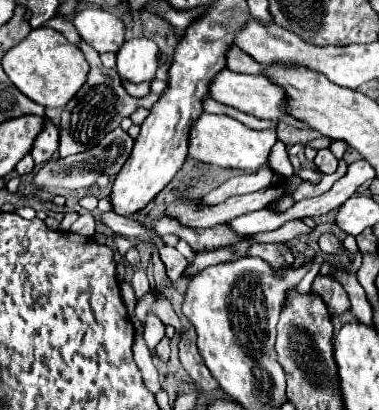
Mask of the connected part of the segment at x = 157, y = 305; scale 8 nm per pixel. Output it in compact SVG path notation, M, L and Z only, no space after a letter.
M150 291L142 301L138 301L134 313L130 315L130 321L132 321L134 327L136 327L136 333L140 333L146 313L154 313L164 324L172 325L172 327L176 329L176 333L182 333L182 331L184 331L184 327L182 327L178 315L174 313L172 305L170 305L168 299L166 299L164 295L160 295L160 293L152 293L152 291Z

